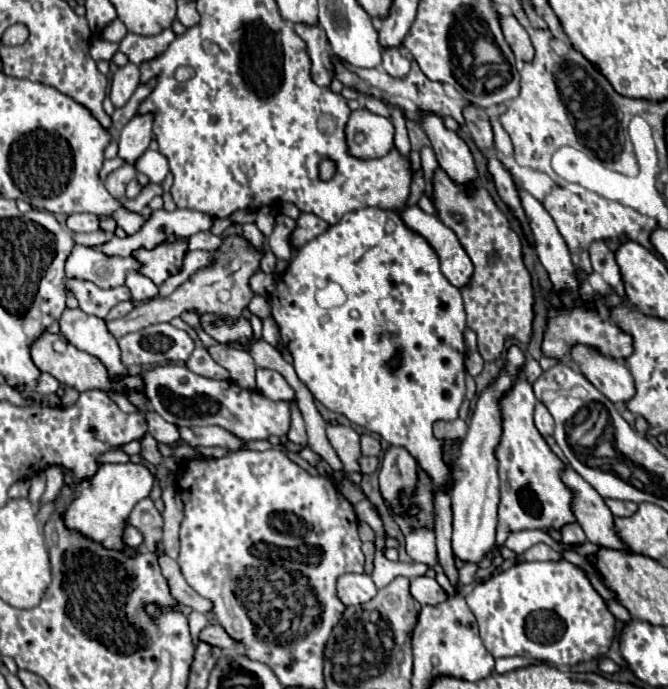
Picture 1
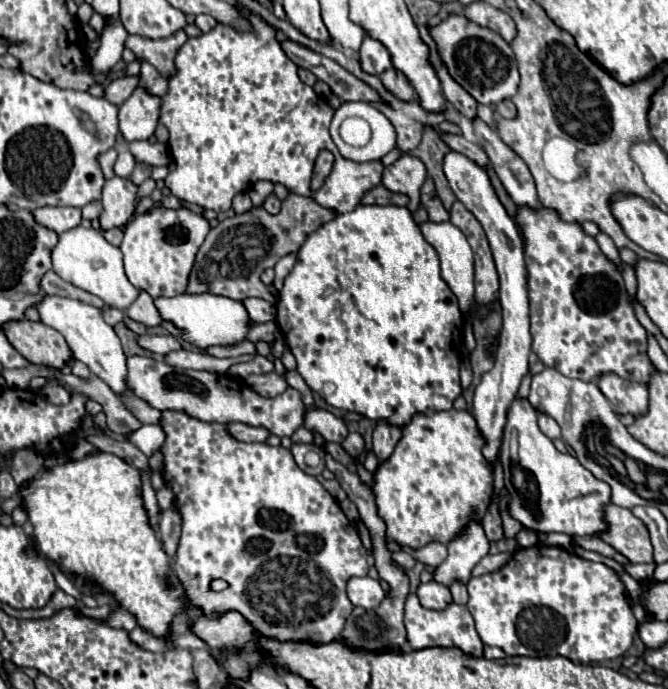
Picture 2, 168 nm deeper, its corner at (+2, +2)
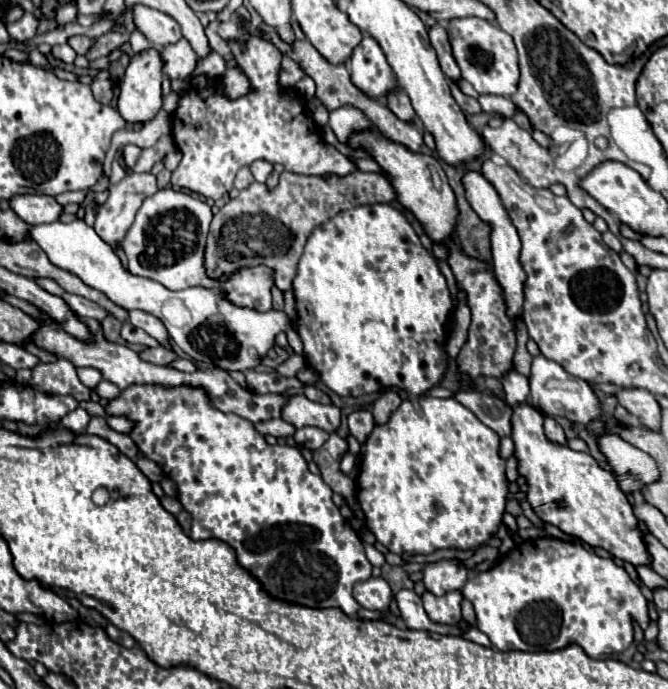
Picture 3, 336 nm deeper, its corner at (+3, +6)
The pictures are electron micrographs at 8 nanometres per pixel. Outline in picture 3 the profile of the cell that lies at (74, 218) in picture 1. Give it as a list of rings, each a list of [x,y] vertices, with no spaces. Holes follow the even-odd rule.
[[[41,194],[13,196],[13,198],[9,198],[9,206],[27,224],[55,222],[59,218],[59,214],[63,212],[63,206],[57,204],[53,196],[41,196]]]

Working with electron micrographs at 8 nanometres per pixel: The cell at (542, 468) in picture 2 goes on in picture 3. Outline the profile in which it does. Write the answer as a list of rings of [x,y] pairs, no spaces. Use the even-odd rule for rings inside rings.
[[[517,404],[511,422],[513,422],[515,456],[519,458],[519,474],[523,474],[529,484],[527,498],[529,498],[529,504],[535,510],[535,514],[543,522],[561,528],[563,532],[583,540],[585,544],[589,544],[593,548],[603,548],[623,562],[629,562],[633,566],[649,566],[651,556],[649,556],[649,550],[645,544],[645,532],[639,530],[639,518],[633,514],[633,508],[631,508],[625,492],[621,492],[621,488],[617,488],[617,480],[613,480],[613,474],[603,470],[595,462],[593,456],[589,456],[585,452],[575,452],[569,446],[559,446],[559,444],[549,442],[543,434],[543,414],[537,408],[533,408],[529,404]]]

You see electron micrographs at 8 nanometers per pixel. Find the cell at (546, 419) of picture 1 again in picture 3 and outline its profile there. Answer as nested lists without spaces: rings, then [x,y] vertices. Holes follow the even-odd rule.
[[[545,418],[545,436],[549,442],[555,442],[555,444],[567,444],[567,438],[563,434],[563,428],[551,420],[551,418]]]

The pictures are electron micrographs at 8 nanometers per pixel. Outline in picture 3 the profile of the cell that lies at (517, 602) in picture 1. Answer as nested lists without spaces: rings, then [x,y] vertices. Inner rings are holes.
[[[537,538],[537,540],[525,540],[523,544],[515,546],[509,556],[505,556],[499,564],[495,564],[493,568],[485,570],[485,572],[477,572],[473,578],[467,580],[465,588],[463,588],[463,596],[473,604],[475,614],[477,614],[477,628],[481,632],[485,632],[491,640],[491,644],[497,650],[525,650],[525,652],[541,652],[541,650],[559,650],[565,648],[569,644],[579,644],[587,656],[591,658],[599,658],[599,656],[607,656],[607,654],[617,654],[623,652],[625,648],[631,646],[633,642],[633,620],[639,620],[639,626],[645,630],[649,624],[649,608],[647,608],[647,600],[643,598],[639,586],[629,578],[629,574],[617,566],[613,562],[613,558],[601,558],[589,550],[585,550],[579,544],[571,544],[571,542],[563,542],[557,538]]]

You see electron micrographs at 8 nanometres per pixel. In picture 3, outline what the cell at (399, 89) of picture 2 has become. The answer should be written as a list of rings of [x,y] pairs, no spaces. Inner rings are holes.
[[[393,90],[389,92],[387,96],[387,106],[389,110],[399,118],[399,120],[405,120],[405,122],[415,122],[417,116],[413,112],[413,106],[409,102],[409,96],[403,92],[403,90]]]

